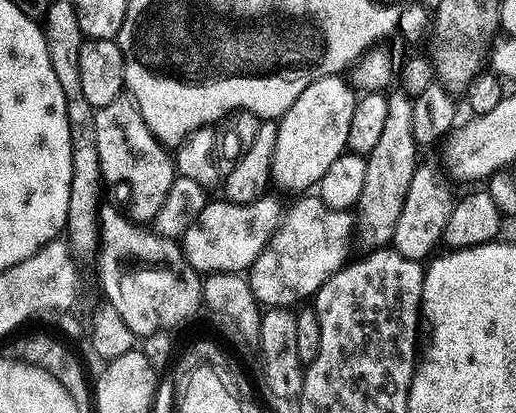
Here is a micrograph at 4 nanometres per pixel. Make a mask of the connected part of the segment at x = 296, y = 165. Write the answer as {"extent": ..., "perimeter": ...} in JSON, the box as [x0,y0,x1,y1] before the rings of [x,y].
{"extent":[272,75,357,195],"perimeter":[[[340,75],[323,77],[310,83],[310,87],[306,87],[306,91],[294,99],[291,107],[279,118],[276,128],[272,160],[275,188],[277,185],[288,193],[300,195],[319,185],[330,163],[345,152],[350,135],[350,119],[354,116],[357,100],[357,90]]]}

